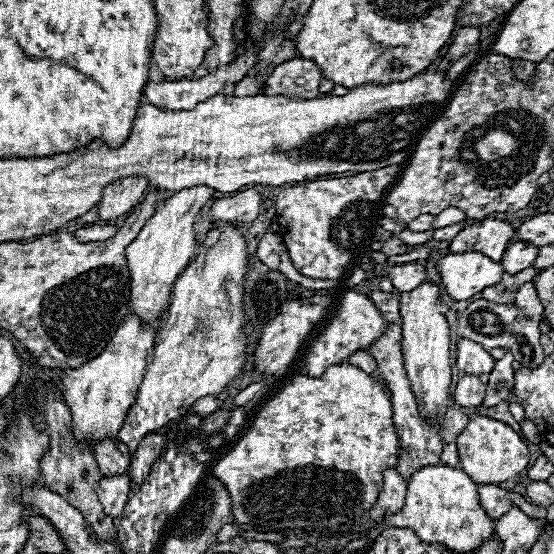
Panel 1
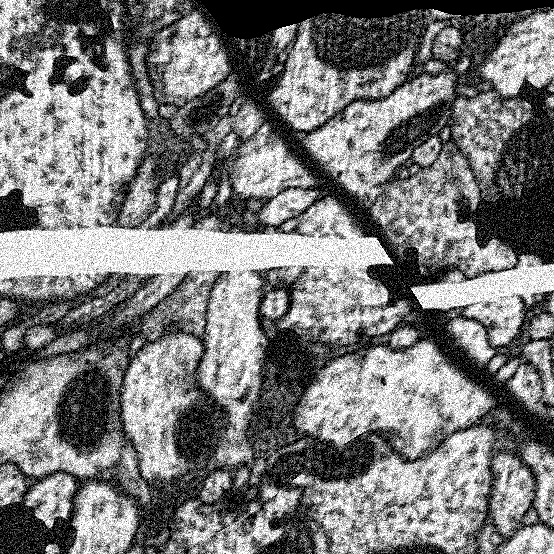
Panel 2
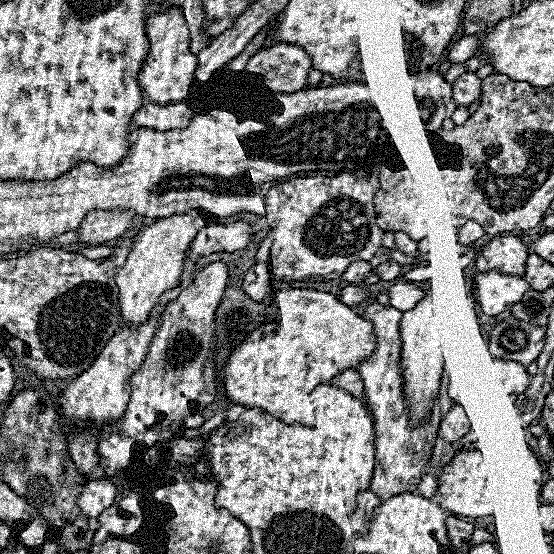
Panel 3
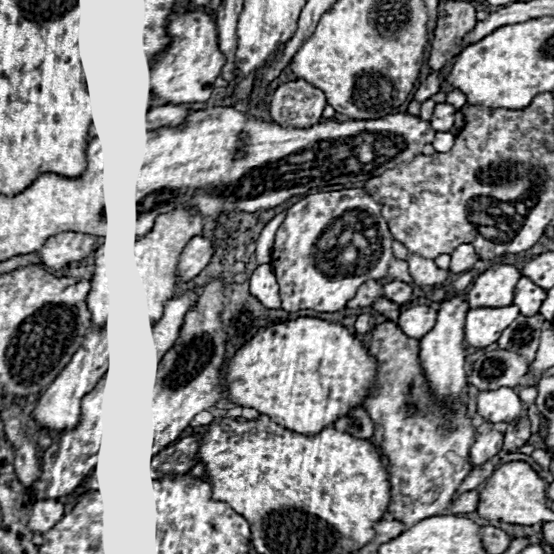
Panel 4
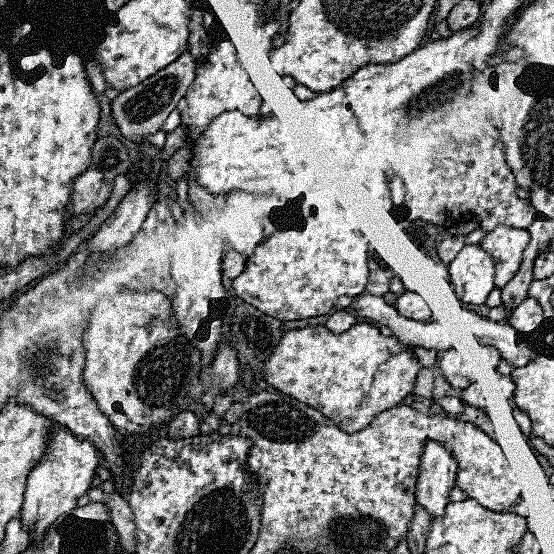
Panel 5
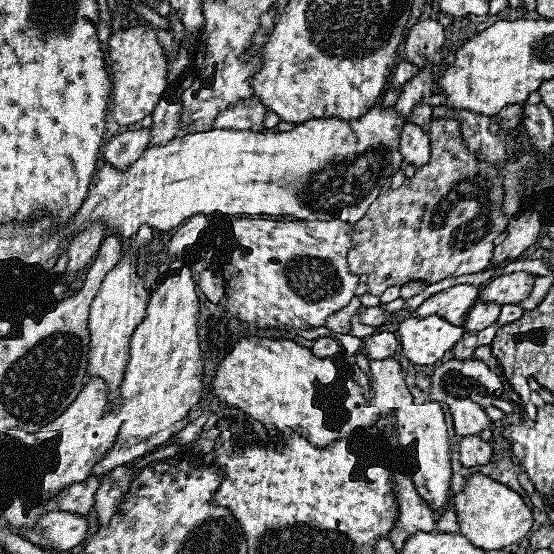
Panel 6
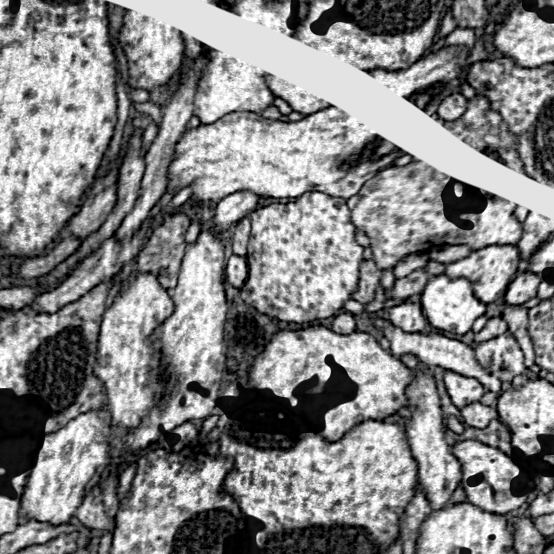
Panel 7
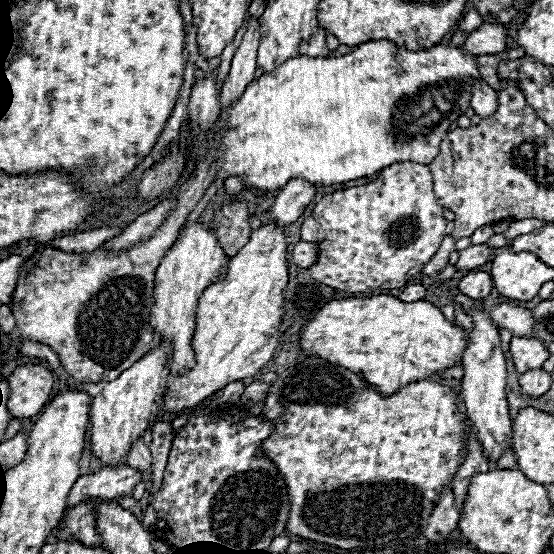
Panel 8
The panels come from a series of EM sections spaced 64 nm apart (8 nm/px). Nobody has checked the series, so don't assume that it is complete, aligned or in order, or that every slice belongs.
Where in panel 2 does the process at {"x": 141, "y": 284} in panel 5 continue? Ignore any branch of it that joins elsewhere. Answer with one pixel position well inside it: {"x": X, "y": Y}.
{"x": 185, "y": 307}

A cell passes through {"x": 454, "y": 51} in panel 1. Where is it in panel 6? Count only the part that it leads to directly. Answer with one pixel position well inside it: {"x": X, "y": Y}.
{"x": 406, "y": 70}

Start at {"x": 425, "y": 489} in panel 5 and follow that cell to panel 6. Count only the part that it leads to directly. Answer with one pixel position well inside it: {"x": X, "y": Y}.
{"x": 424, "y": 444}

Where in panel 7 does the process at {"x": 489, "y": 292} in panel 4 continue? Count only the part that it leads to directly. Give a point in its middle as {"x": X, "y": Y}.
{"x": 493, "y": 270}

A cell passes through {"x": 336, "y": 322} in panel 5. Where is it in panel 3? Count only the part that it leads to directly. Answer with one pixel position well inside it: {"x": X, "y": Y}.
{"x": 353, "y": 295}

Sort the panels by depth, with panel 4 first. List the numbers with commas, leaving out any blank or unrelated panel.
4, 3, 1, 6, 8, 7, 2, 5

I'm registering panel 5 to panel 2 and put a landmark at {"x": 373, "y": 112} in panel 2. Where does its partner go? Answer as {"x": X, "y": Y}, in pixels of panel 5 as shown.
{"x": 381, "y": 79}

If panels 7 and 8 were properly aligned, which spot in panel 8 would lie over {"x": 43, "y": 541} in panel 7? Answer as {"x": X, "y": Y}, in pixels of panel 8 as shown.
{"x": 104, "y": 491}

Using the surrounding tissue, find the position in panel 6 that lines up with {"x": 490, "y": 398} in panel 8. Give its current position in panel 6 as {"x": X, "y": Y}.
{"x": 430, "y": 460}

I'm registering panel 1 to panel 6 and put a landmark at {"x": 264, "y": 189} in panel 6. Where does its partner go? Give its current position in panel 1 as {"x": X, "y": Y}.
{"x": 321, "y": 151}

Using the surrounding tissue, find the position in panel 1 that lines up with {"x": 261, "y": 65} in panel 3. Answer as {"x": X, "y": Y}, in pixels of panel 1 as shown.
{"x": 279, "y": 78}

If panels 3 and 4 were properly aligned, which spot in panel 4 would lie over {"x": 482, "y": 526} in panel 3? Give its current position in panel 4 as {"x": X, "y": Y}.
{"x": 526, "y": 534}

